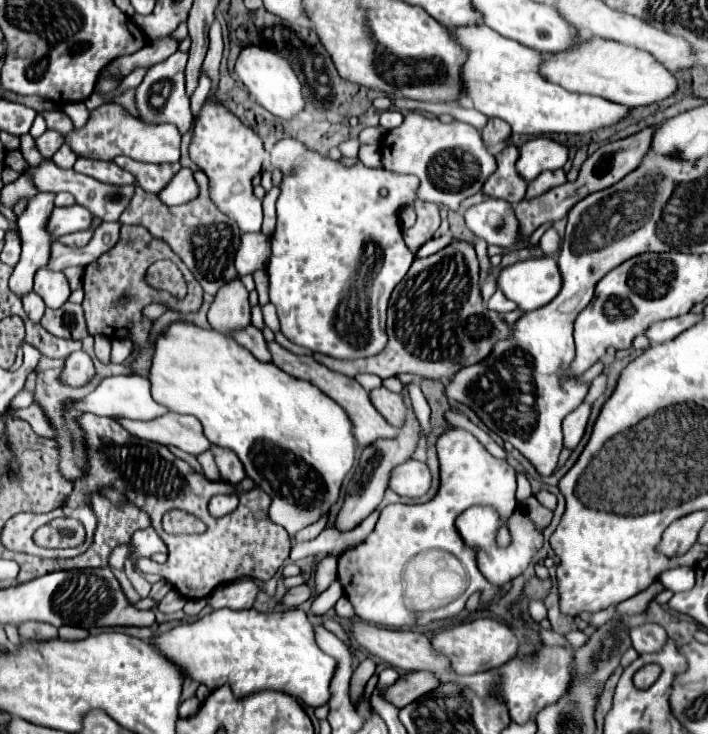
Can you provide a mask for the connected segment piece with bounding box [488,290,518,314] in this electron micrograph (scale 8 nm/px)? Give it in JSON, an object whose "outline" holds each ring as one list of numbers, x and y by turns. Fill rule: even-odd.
{"outline":[[494,292,494,296,490,298,490,302,488,302,488,308,490,310,496,310,496,312,500,312,500,314,506,314,506,312,512,312,512,310,516,310,518,306,514,304,514,302,510,302,508,298,504,298,504,294,502,292]]}

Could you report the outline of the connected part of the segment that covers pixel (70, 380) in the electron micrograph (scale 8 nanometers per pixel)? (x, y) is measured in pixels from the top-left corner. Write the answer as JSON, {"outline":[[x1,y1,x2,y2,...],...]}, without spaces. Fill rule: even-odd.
{"outline":[[78,350,78,352,72,352,68,358,66,358,66,366,64,366,64,372,62,372,62,380,70,386,84,386,86,382,90,382,94,376,94,366,92,366,92,358,84,352,84,350]]}

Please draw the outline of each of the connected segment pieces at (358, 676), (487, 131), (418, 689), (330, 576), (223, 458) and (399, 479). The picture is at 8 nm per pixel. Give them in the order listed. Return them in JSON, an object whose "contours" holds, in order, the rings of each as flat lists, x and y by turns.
{"contours":[[[366,658,362,664,360,664,360,668,354,672,354,676,352,676,352,682,350,682,350,692,352,692,352,698,356,696,356,692,360,692,360,688,362,688,362,684,374,674,374,670,376,670,376,662,372,660,372,658]],[[492,118,492,120,488,120,488,124,482,130,482,140,492,150,492,148,498,148,498,146,506,144,508,138,510,138,510,132,512,130,510,130,510,126,504,120]],[[408,672,398,678,394,686,384,690,384,696,396,706,404,708,412,704,420,694,428,694,428,690,436,690,440,686,440,680,432,672]],[[326,556,316,564,316,580,314,580,316,594,324,592,330,586,330,582,336,578,336,564,338,564,336,556]],[[212,446,210,448,216,456,216,464,218,464,218,470,222,474,222,480,230,482,230,484,238,484,246,478,246,472,242,468,242,462,238,460,238,456,230,450,222,450,218,446]],[[406,460,404,464,392,470,390,488,400,496,420,498,430,490,430,486,432,486,432,476,424,462]]]}

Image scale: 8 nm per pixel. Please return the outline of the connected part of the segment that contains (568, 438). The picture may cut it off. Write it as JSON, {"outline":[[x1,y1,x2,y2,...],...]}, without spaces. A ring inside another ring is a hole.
{"outline":[[582,402,576,410,572,410,564,418,562,428,564,428,564,446,566,448,576,448,578,442,582,440,582,434,586,430,586,424,588,424,588,418,590,418,590,410,592,410,592,404]]}

